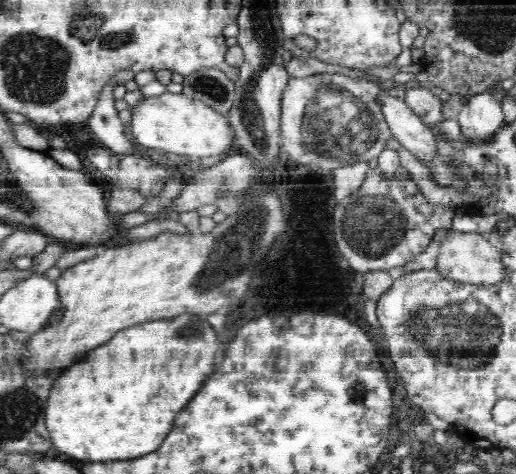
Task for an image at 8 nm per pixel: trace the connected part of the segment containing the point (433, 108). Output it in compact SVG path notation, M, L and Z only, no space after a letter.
M424 87L409 88L404 91L403 101L410 106L428 128L443 133L436 130L436 127L445 121L442 114L444 97L439 96L437 91L426 90Z

